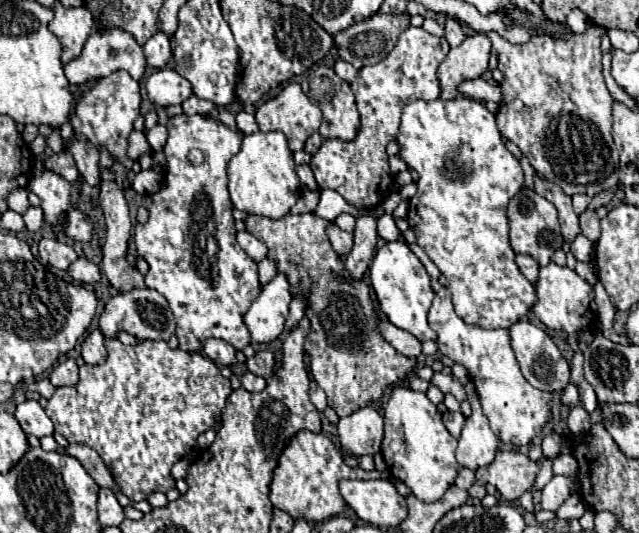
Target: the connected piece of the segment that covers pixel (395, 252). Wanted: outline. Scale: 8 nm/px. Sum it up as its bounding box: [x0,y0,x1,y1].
[370,241,436,341]

